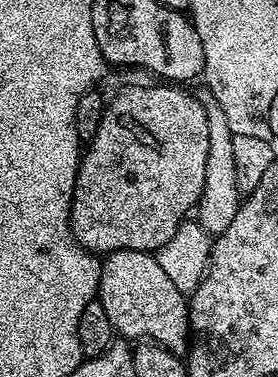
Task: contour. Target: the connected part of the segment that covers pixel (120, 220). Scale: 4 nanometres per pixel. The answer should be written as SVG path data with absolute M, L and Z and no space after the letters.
M155 83L159 85L131 85L123 89L115 98L106 102L101 119L101 127L97 127L97 135L89 142L91 149L82 154L75 180L75 190L71 200L71 233L75 236L77 244L84 249L96 254L106 255L115 249L136 249L137 251L157 251L177 231L177 227L188 220L187 213L198 206L201 199L201 191L205 187L205 162L209 160L209 119L207 118L207 106L201 100L198 101L191 93L186 93L186 88L176 87L171 83Z

